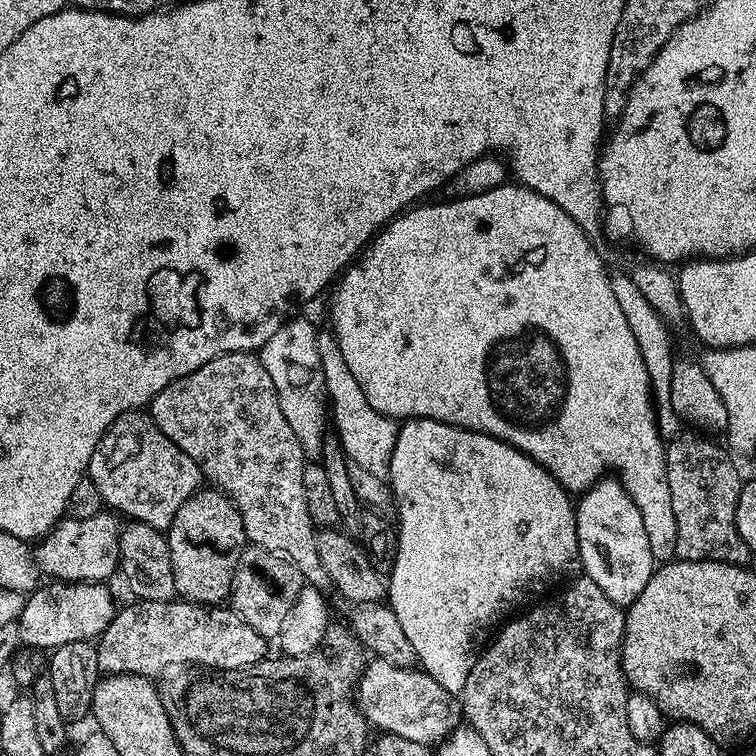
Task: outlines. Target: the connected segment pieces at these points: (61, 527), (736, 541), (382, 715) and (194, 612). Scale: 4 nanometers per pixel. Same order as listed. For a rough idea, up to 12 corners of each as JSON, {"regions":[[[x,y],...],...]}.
{"regions":[[[65,518],[35,545],[56,582],[108,582],[121,521]],[[695,430],[664,450],[676,559],[744,566],[742,477]],[[369,659],[355,697],[373,729],[439,745],[462,712],[416,666]],[[136,600],[95,641],[101,673],[251,669],[269,641],[228,606]]]}

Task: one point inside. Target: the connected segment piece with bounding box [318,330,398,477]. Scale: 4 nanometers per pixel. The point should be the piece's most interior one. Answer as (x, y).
(367, 436)

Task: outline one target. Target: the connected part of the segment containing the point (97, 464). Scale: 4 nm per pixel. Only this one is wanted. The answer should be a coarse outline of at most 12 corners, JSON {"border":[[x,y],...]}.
{"border":[[144,410],[88,463],[109,509],[161,530],[202,487],[194,458]]}

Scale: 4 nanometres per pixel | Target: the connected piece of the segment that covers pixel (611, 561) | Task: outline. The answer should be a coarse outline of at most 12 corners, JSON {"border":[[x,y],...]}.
{"border":[[606,476],[575,509],[585,577],[627,608],[656,569],[638,506]]}

